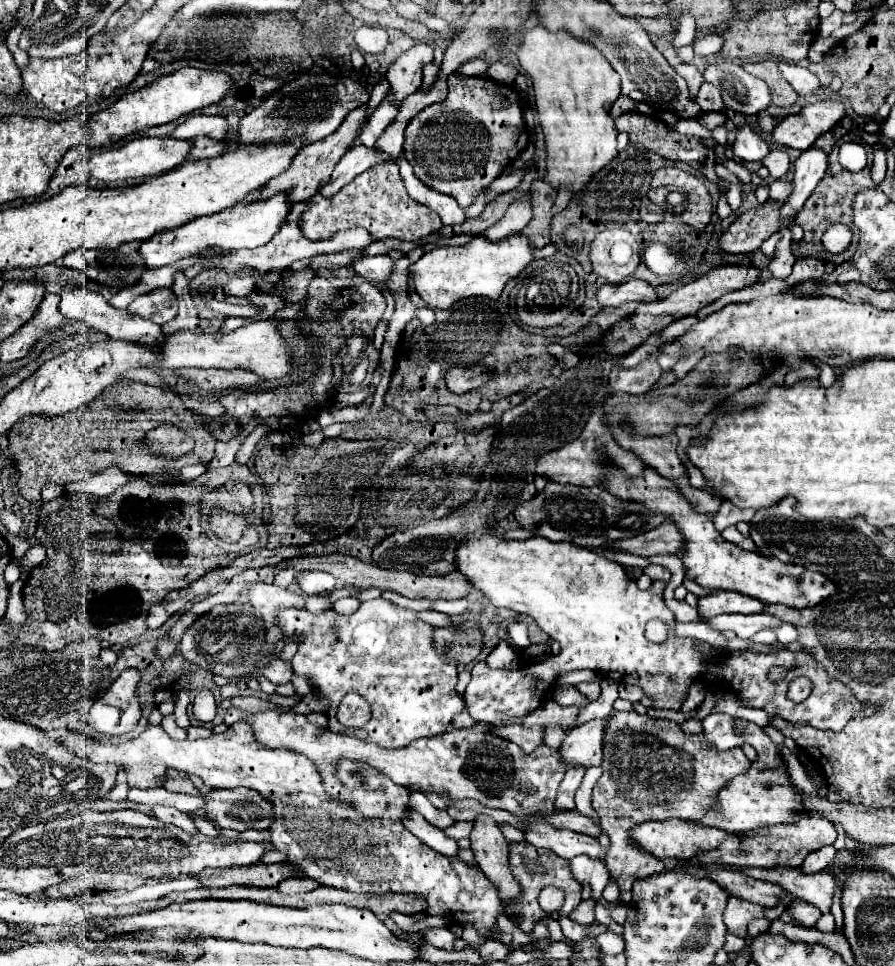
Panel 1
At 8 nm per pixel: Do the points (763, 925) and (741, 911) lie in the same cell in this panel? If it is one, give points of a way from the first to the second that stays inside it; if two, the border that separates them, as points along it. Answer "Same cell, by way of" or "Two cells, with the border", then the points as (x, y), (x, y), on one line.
Two cells, with the border (749, 939), (747, 931), (749, 924), (754, 920), (765, 918)

